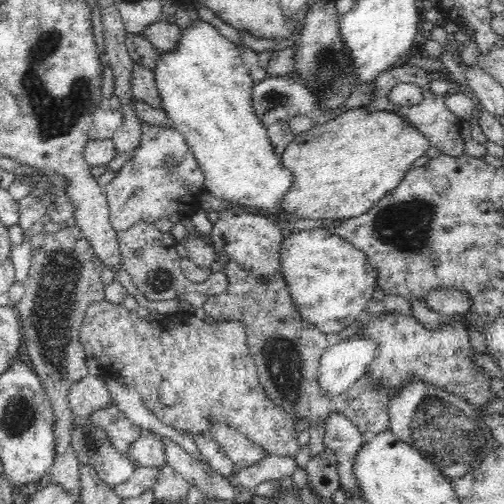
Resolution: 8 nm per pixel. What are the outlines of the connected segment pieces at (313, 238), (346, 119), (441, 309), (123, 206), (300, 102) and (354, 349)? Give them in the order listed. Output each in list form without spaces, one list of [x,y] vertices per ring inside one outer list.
[[[325,227],[287,232],[286,238],[279,245],[279,260],[282,278],[286,282],[287,290],[290,292],[291,299],[294,300],[299,316],[329,338],[337,336],[346,327],[358,322],[358,316],[367,308],[368,302],[374,300],[377,276],[366,254],[354,248],[343,238],[328,232]]]
[[[352,108],[324,124],[301,132],[281,154],[282,164],[294,173],[294,184],[284,198],[284,208],[295,217],[314,220],[346,220],[362,216],[380,198],[400,184],[410,166],[426,155],[430,141],[397,110]]]
[[[435,289],[423,301],[430,310],[443,316],[465,315],[471,310],[470,296],[454,289]]]
[[[143,122],[140,138],[136,154],[119,171],[108,176],[101,187],[101,191],[106,195],[106,204],[109,204],[109,221],[116,232],[125,231],[138,221],[153,223],[163,216],[170,218],[172,214],[190,217],[200,208],[199,197],[206,192],[203,187],[203,172],[195,162],[185,136],[182,136],[177,128]]]
[[[294,75],[290,79],[267,77],[253,88],[253,107],[262,124],[268,126],[276,121],[288,121],[292,116],[304,114],[309,116],[315,109],[315,96],[311,94],[310,87],[298,83]]]
[[[352,336],[331,342],[318,368],[318,385],[326,395],[336,396],[348,390],[373,363],[380,346],[372,337]]]

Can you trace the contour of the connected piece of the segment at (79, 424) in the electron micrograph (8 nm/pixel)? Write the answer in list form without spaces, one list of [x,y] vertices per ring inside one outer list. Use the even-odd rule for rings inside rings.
[[[76,417],[72,443],[81,464],[89,464],[110,488],[133,476],[135,465],[120,454],[108,438],[108,433],[95,426],[88,417]]]

